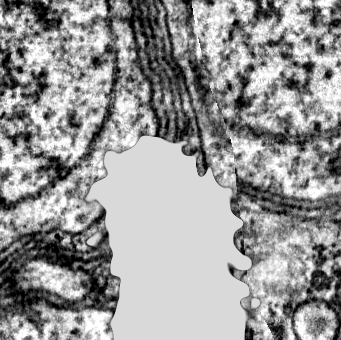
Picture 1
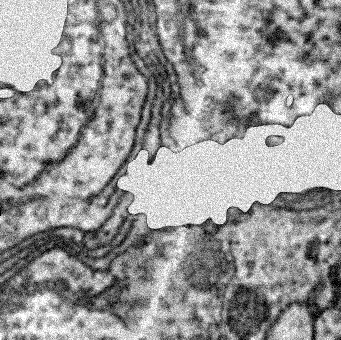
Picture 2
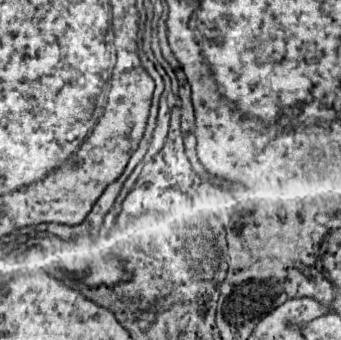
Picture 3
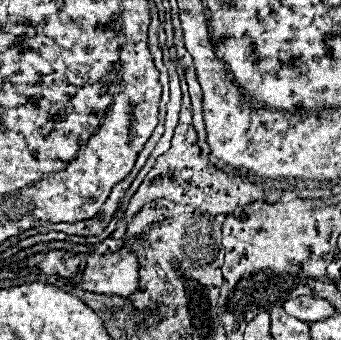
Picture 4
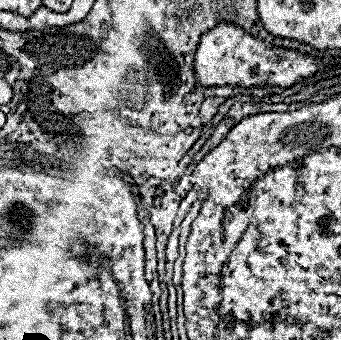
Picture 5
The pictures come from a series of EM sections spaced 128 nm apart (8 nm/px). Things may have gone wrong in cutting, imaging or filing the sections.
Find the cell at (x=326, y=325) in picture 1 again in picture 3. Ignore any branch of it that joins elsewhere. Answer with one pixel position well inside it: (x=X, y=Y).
(x=329, y=337)

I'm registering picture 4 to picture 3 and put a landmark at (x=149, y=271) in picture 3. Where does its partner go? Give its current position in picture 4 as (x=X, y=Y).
(x=142, y=273)

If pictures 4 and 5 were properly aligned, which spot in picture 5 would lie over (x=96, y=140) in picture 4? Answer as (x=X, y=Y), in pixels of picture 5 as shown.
(x=234, y=193)

